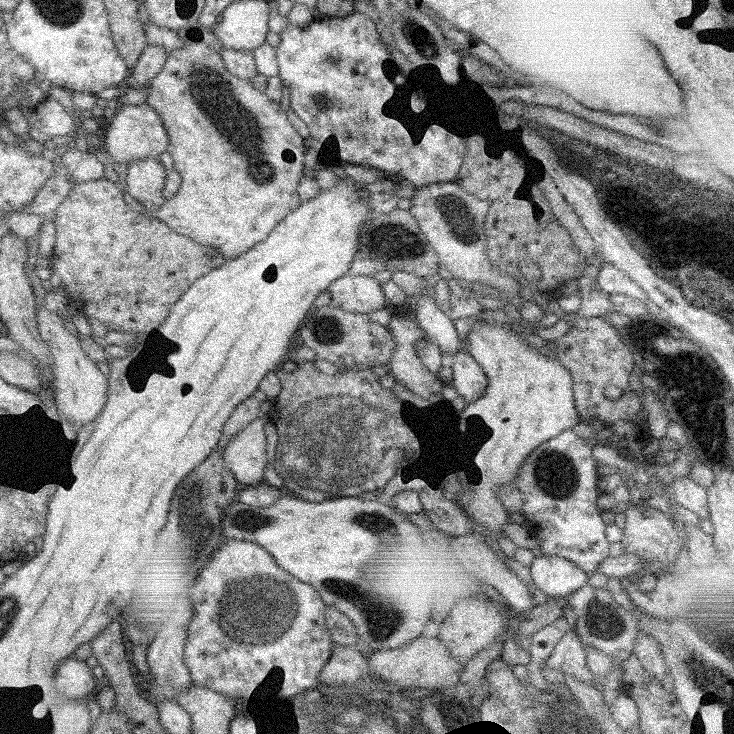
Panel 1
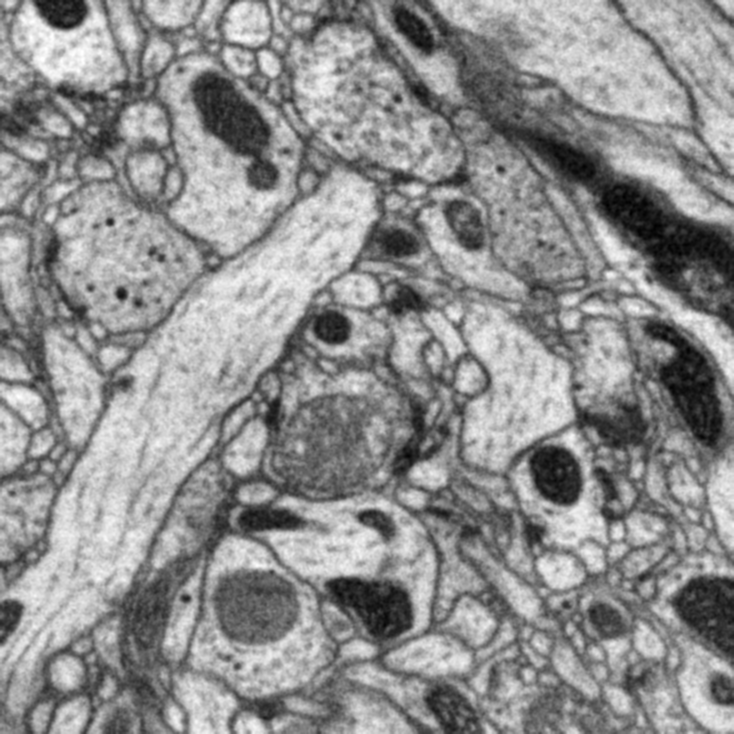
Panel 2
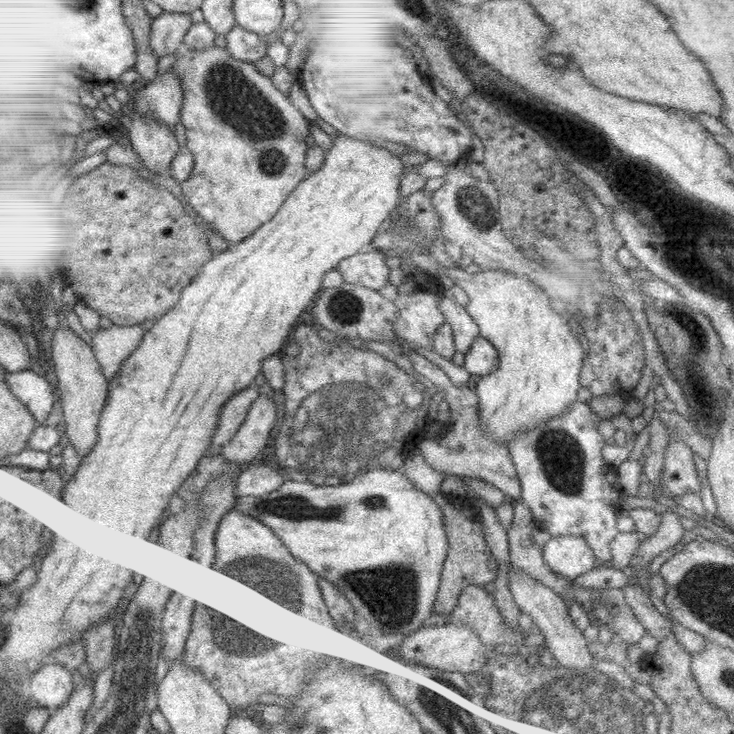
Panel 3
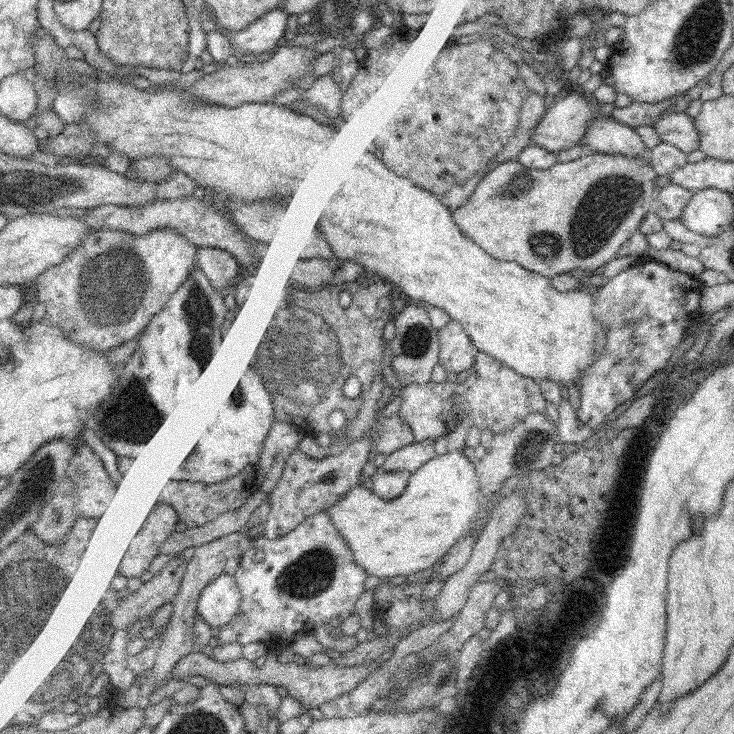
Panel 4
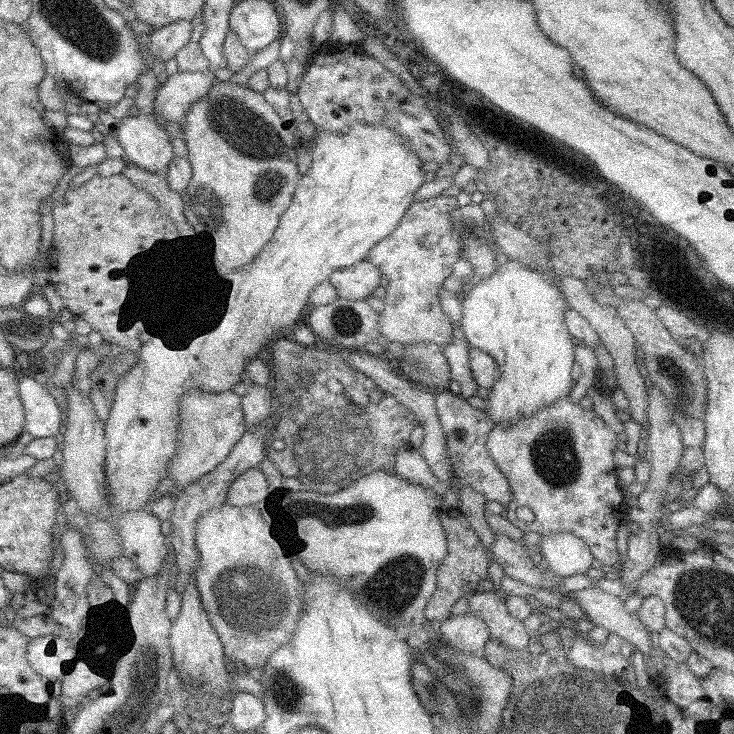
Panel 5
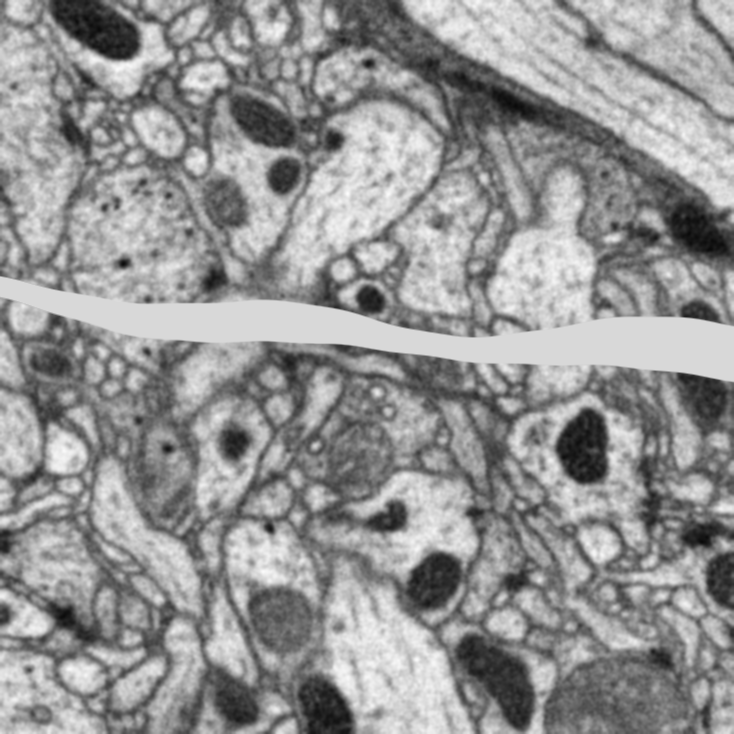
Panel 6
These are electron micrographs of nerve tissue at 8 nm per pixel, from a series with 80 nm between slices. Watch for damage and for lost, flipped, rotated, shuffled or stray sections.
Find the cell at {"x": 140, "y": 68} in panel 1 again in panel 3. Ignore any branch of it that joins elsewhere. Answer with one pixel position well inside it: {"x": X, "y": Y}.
{"x": 170, "y": 31}

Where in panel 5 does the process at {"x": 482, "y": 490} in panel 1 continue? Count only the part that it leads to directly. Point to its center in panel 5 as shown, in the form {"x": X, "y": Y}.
{"x": 516, "y": 316}

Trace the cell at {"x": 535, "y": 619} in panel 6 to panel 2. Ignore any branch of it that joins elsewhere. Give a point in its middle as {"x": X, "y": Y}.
{"x": 474, "y": 624}

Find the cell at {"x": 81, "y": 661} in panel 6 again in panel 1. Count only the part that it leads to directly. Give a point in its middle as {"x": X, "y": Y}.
{"x": 75, "y": 679}

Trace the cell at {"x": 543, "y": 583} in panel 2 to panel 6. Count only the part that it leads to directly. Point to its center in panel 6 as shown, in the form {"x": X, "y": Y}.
{"x": 601, "y": 545}

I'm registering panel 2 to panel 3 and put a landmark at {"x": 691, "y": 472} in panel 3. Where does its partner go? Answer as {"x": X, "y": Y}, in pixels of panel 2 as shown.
{"x": 688, "y": 477}

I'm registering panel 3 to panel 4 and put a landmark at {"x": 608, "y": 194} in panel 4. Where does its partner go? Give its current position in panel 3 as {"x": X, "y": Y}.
{"x": 228, "y": 102}

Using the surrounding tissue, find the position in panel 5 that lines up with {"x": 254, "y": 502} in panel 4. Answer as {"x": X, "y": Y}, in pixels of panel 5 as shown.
{"x": 471, "y": 513}

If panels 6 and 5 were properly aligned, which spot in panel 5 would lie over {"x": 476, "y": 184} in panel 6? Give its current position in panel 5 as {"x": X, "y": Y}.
{"x": 460, "y": 206}

